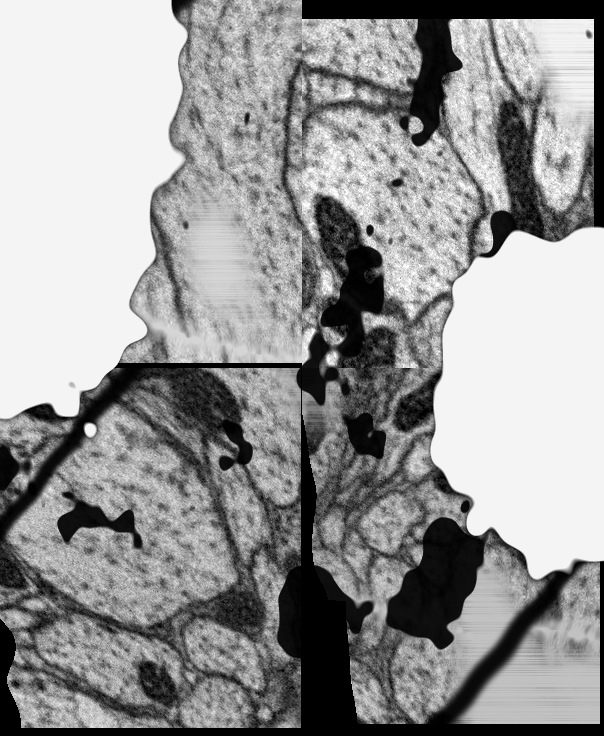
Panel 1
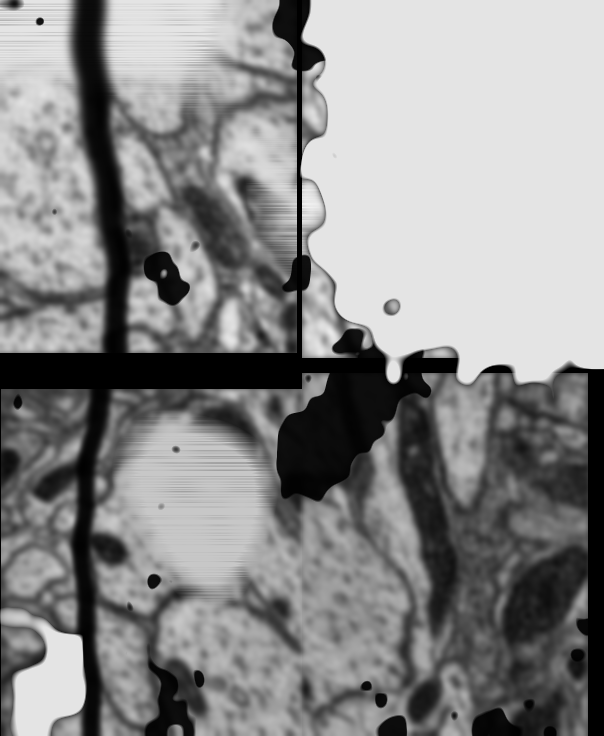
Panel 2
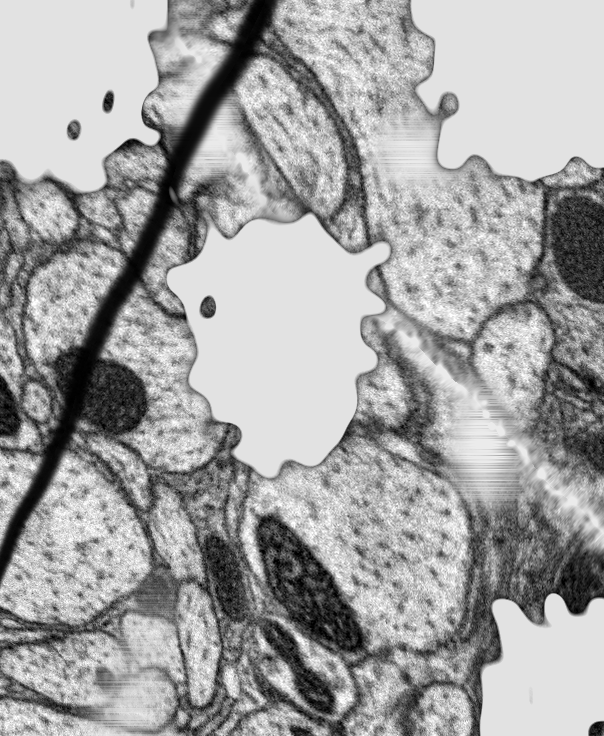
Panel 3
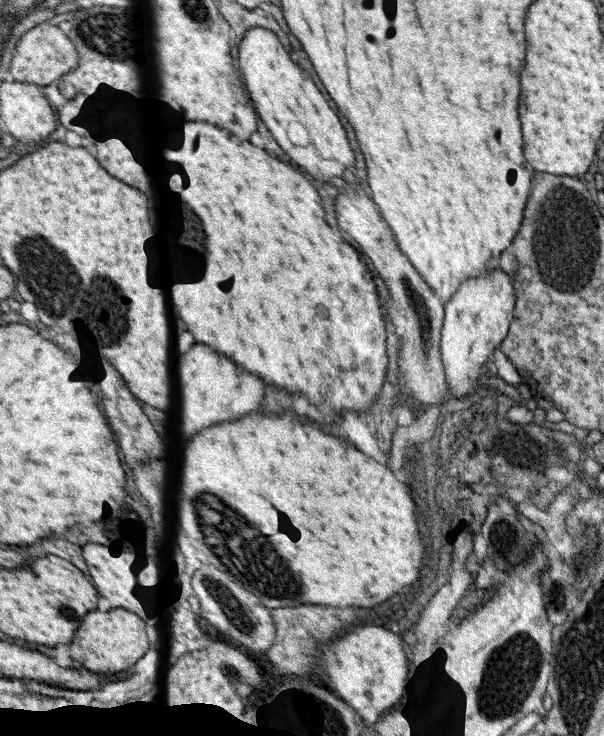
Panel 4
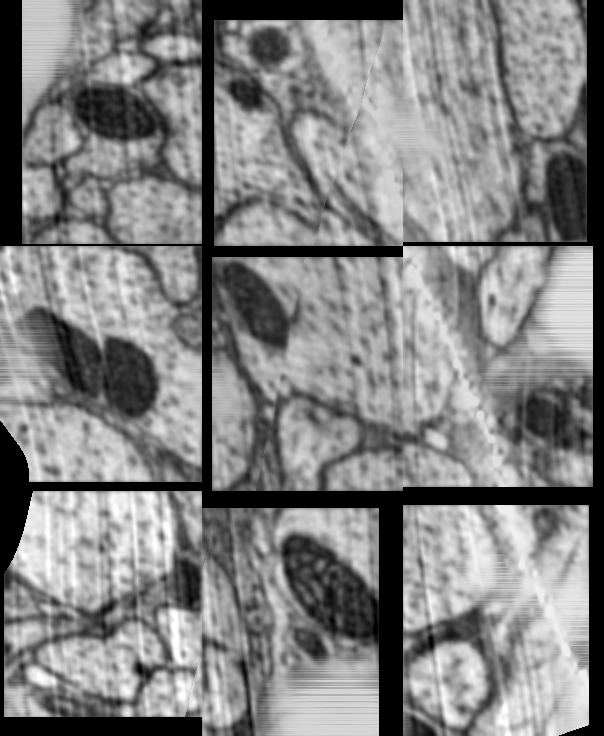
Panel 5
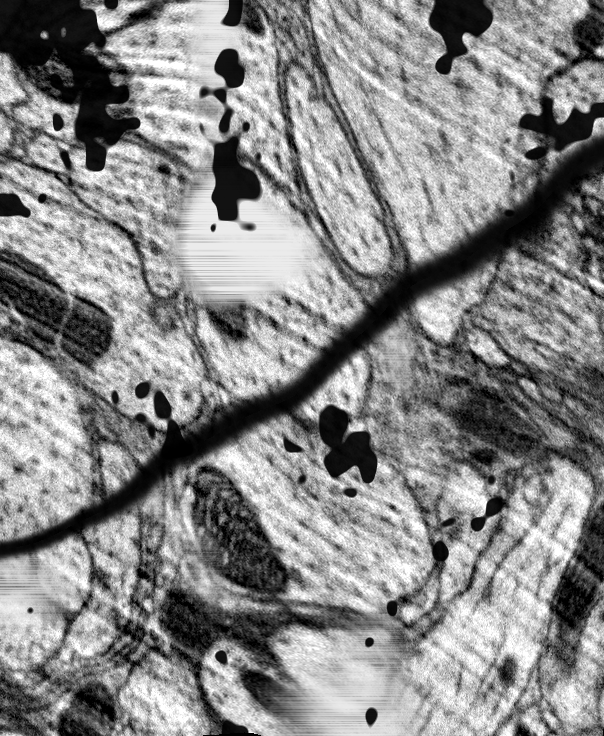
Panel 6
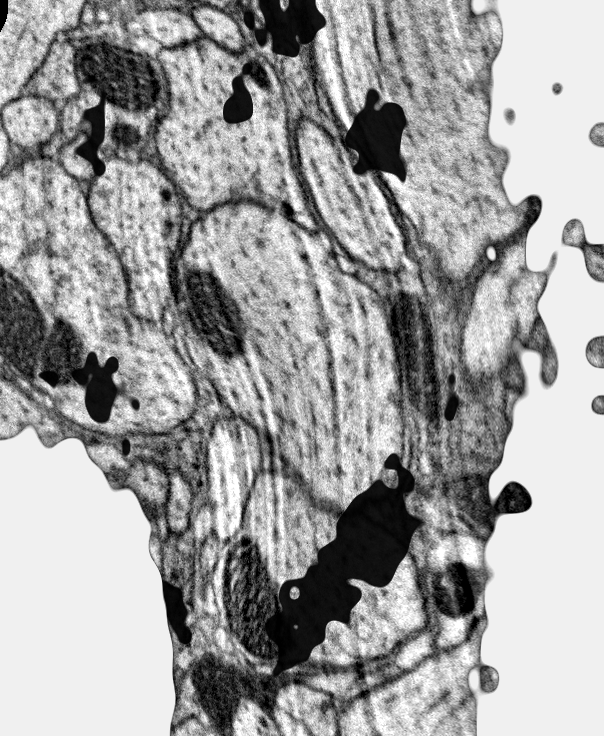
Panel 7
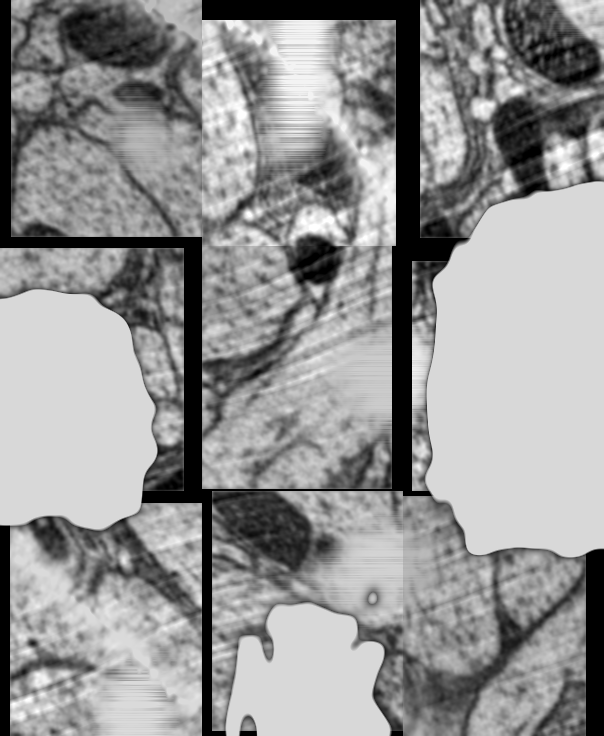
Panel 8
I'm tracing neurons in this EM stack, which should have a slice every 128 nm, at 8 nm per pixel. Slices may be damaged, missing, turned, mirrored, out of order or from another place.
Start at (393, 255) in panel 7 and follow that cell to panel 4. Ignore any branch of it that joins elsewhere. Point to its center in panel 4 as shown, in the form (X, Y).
(297, 114)

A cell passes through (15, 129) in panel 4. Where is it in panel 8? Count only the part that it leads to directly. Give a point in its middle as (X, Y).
(28, 91)

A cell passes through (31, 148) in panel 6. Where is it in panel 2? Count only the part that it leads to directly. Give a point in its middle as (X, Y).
(71, 609)

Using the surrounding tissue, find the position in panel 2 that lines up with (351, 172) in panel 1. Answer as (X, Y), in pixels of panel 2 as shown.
(274, 154)

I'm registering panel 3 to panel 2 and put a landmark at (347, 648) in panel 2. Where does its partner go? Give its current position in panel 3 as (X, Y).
(401, 587)

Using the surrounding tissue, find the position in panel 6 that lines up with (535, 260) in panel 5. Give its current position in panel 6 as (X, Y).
(481, 280)

